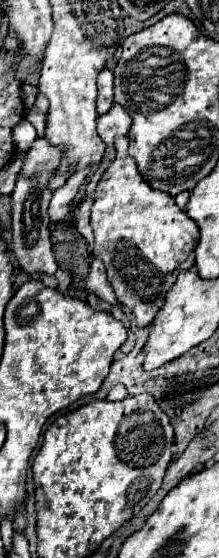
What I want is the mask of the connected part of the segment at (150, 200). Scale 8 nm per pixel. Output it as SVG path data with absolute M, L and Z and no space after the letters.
M118 136L118 140L114 142L116 142L116 160L102 174L94 192L94 204L90 212L90 226L96 236L94 256L104 262L108 280L116 292L118 302L126 304L132 310L136 324L144 328L152 324L158 310L164 306L166 292L176 282L178 272L194 266L194 248L198 244L200 232L198 232L196 222L176 206L174 198L150 188L142 180L134 160L128 154L128 136Z

